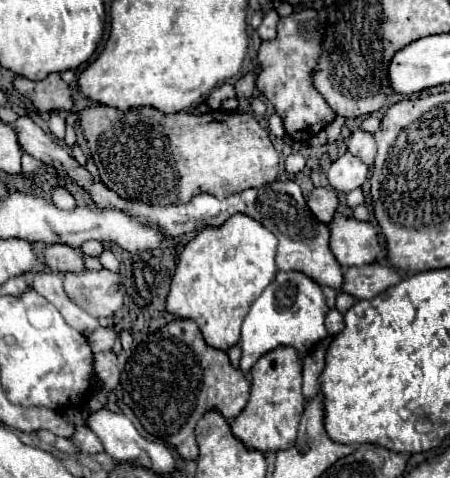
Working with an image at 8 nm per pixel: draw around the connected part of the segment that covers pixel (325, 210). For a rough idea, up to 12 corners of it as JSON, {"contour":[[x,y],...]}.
{"contour":[[316,187],[308,197],[310,211],[332,223],[338,197],[332,189]]}

